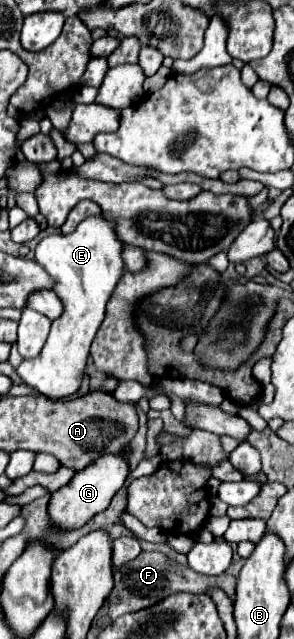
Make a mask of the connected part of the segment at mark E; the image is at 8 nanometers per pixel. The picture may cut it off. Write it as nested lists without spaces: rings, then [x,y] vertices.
[[[102,214],[90,216],[78,224],[72,234],[50,234],[36,246],[36,262],[50,274],[52,290],[60,298],[64,312],[52,320],[50,336],[36,360],[22,360],[16,374],[42,394],[50,398],[72,396],[80,386],[80,376],[86,368],[90,344],[104,320],[106,304],[126,272],[122,258],[124,242],[116,234],[116,224],[106,220]]]

